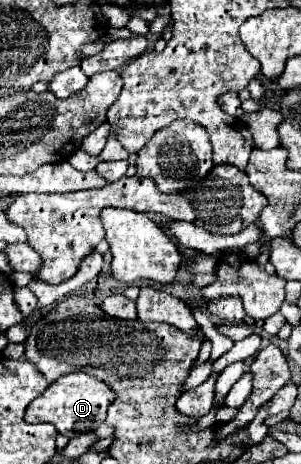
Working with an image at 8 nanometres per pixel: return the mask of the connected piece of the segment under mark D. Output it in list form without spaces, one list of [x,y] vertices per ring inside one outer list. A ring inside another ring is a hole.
[[[68,373],[54,381],[40,397],[36,397],[24,415],[26,423],[52,423],[58,433],[66,437],[76,437],[88,431],[94,431],[104,419],[106,419],[106,409],[114,401],[114,391],[98,381],[96,377],[90,377],[86,373]]]

